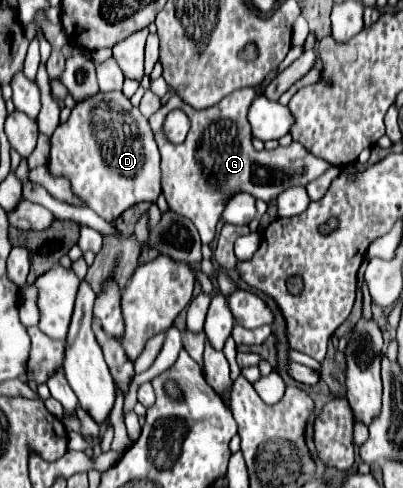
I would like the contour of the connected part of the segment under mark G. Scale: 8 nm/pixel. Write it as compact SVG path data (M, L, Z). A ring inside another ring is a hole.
M252 87L238 89L206 110L196 110L184 104L178 96L172 96L150 118L150 126L156 134L154 138L162 154L162 194L166 192L170 210L194 222L202 244L210 244L214 240L222 210L234 194L250 192L252 196L270 202L286 188L306 186L332 168L326 160L312 156L300 142L292 142L288 148L278 146L276 150L256 152L252 146L252 130L248 122L250 102L254 102ZM170 110L182 110L190 118L190 134L182 144L172 144L162 138L162 122Z

